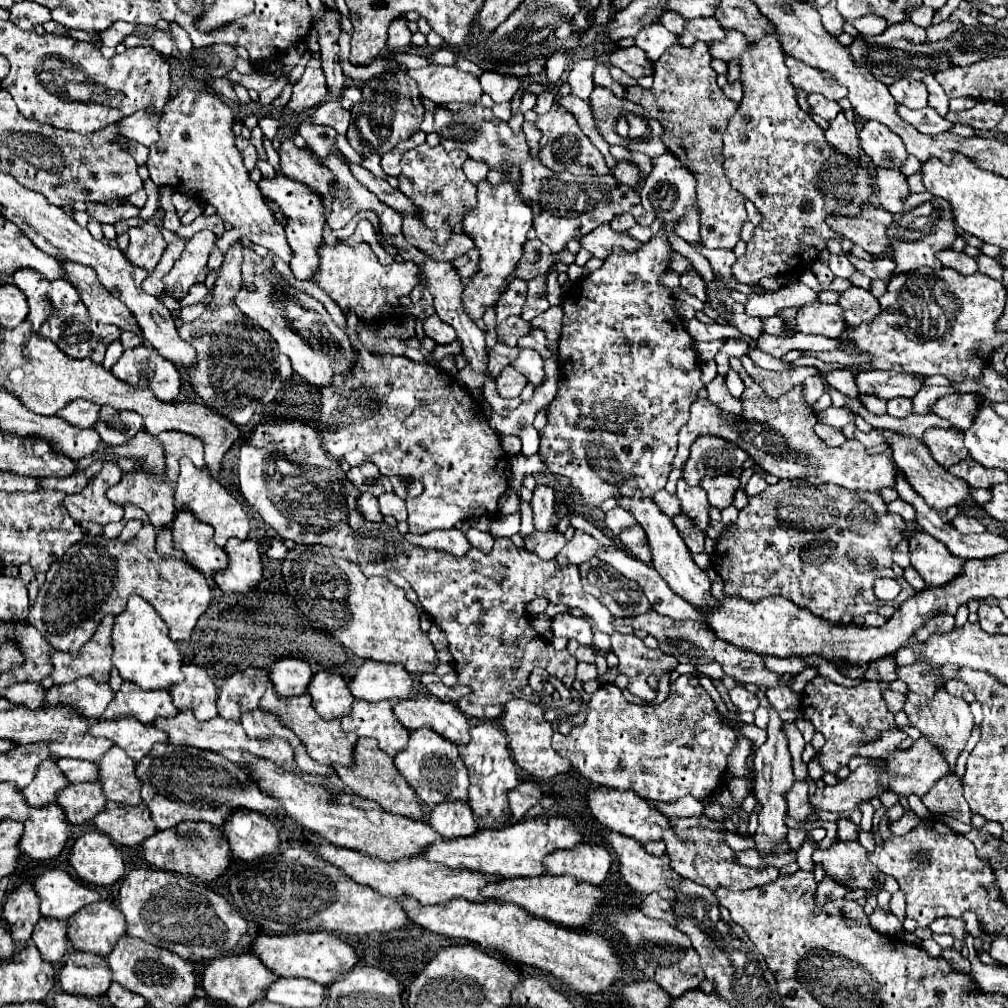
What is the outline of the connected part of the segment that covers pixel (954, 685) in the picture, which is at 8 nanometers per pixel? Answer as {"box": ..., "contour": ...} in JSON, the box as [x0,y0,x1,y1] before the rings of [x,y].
{"box":[945,679,976,704],"contour":[[[957,679],[949,680],[945,683],[945,687],[949,694],[953,696],[961,696],[969,704],[976,701],[973,692],[969,689],[968,685]]]}

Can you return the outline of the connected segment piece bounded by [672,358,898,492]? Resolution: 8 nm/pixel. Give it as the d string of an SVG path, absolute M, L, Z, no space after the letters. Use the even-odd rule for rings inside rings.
M732 358L730 366L740 372L746 384L746 390L742 394L742 416L730 416L728 412L712 404L708 398L698 398L694 406L690 406L688 424L682 426L680 430L678 452L672 462L672 468L682 468L686 464L690 456L690 446L698 436L712 434L722 440L734 442L736 446L742 446L742 450L746 450L746 454L754 460L758 468L778 478L806 478L812 484L830 482L844 486L848 490L868 490L868 492L878 492L880 488L894 488L898 466L894 466L890 450L882 454L868 454L866 446L858 440L846 440L846 444L840 448L828 448L812 430L818 418L810 408L804 406L802 386L796 386L794 390L786 392L780 398L770 398L744 372L738 358ZM740 418L760 424L740 424Z

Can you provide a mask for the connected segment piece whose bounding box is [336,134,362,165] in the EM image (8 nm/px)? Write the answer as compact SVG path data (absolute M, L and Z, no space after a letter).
M338 134L336 137L338 150L352 163L361 164L362 156L356 152L349 144L346 135Z

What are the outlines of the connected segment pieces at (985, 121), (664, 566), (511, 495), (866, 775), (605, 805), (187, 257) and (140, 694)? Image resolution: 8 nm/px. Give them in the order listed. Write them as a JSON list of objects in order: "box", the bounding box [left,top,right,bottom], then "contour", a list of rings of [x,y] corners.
[{"box":[946,102,1006,130],"contour":[[[978,102],[974,108],[964,110],[964,112],[948,112],[946,120],[958,124],[970,124],[978,130],[992,130],[998,126],[998,122],[1002,120],[1002,114],[1006,114],[1004,104],[998,102]]]},{"box":[620,494,716,608],"contour":[[[634,494],[634,498],[620,498],[620,506],[626,508],[626,510],[630,510],[634,514],[634,518],[638,520],[638,524],[644,528],[644,532],[648,536],[650,552],[652,552],[652,566],[668,582],[668,586],[678,596],[682,596],[686,602],[690,602],[696,608],[700,608],[702,604],[716,606],[716,600],[710,596],[710,580],[708,580],[706,572],[700,570],[696,566],[696,562],[692,560],[692,554],[690,554],[686,542],[682,540],[680,532],[676,530],[672,518],[668,518],[666,514],[662,514],[658,510],[658,506],[654,504],[652,498],[642,498],[640,494]]]},{"box":[500,488,520,514],"contour":[[[508,488],[506,494],[500,498],[500,512],[502,514],[512,514],[512,512],[518,510],[518,504],[520,504],[520,500],[518,500],[516,492],[512,488]]]},{"box":[810,764,884,814],"contour":[[[864,764],[836,786],[818,790],[814,796],[810,796],[810,804],[814,810],[830,810],[842,814],[858,810],[862,802],[880,796],[882,792],[884,790],[878,790],[878,764]]]},{"box":[586,790,668,844],"contour":[[[590,790],[586,796],[586,806],[590,810],[590,814],[602,822],[604,828],[608,830],[614,830],[614,832],[620,832],[628,838],[634,838],[642,844],[646,842],[652,842],[652,840],[662,840],[662,832],[668,828],[668,822],[666,822],[666,816],[662,816],[658,810],[652,808],[652,804],[644,798],[640,798],[638,794],[634,792],[618,792],[618,790]]]},{"box":[164,230,216,298],"contour":[[[210,230],[196,232],[186,242],[186,248],[184,248],[180,260],[174,264],[170,274],[164,276],[166,290],[172,290],[174,284],[180,284],[180,290],[174,296],[182,298],[194,282],[204,282],[204,278],[208,274],[208,258],[214,248],[214,242],[216,242],[214,232]]]},{"box":[102,682,178,724],"contour":[[[122,682],[122,688],[114,694],[114,700],[104,710],[102,718],[122,718],[134,716],[136,720],[150,724],[158,716],[174,716],[178,714],[172,704],[168,690],[138,690],[132,682]]]}]

